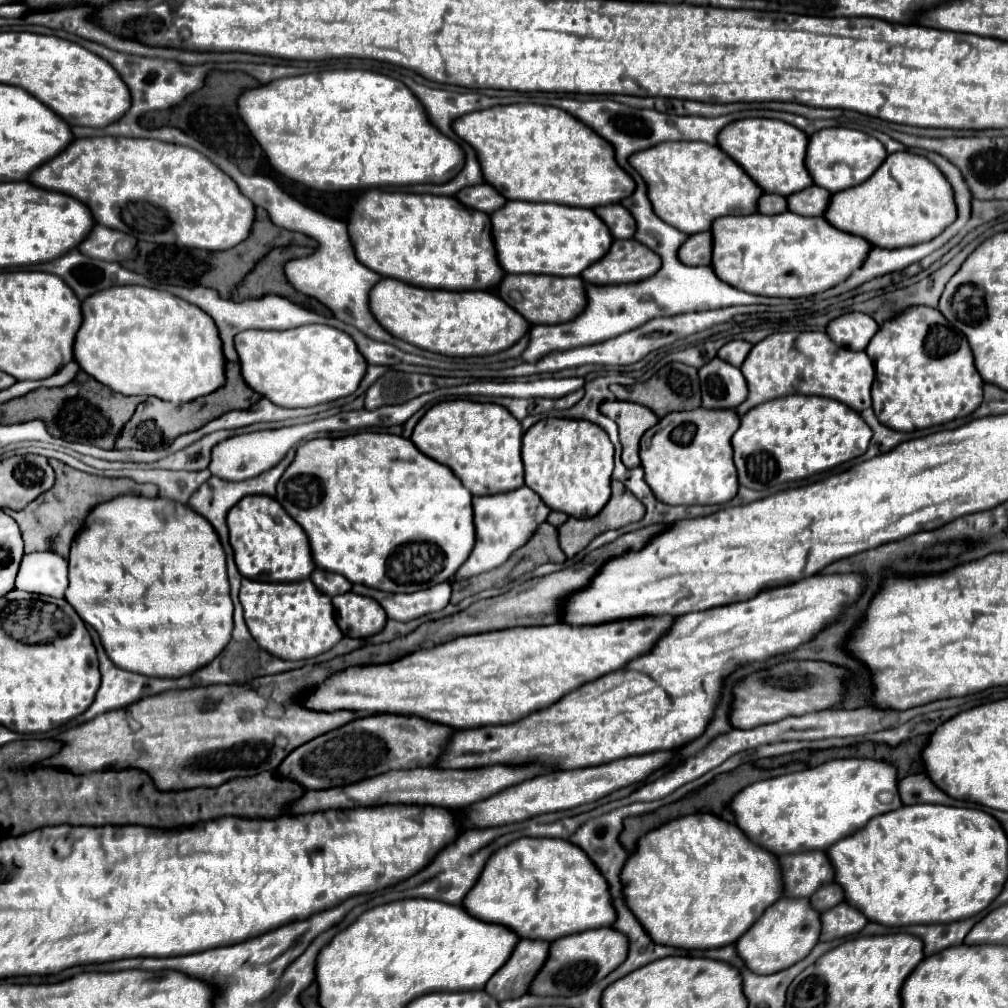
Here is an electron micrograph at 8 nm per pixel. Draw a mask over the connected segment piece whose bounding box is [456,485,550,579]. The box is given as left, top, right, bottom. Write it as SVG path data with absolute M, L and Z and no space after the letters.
M526 485L516 491L508 491L508 493L474 497L472 505L474 505L476 545L474 545L468 561L458 569L458 573L456 573L458 579L480 575L484 571L500 567L516 549L526 545L526 541L532 537L536 527L540 523L544 523L550 513L550 509L540 501L540 497Z

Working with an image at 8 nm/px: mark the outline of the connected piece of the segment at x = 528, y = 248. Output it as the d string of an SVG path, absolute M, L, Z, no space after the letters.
M508 201L502 209L490 213L490 221L494 225L498 263L506 273L536 271L558 277L580 275L594 261L602 259L612 243L612 235L604 221L600 221L592 209L582 207Z

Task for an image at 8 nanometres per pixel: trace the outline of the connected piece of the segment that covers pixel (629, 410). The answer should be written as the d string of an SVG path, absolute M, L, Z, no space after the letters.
M608 401L602 403L600 411L616 421L620 429L620 441L622 441L622 463L626 467L638 467L640 457L638 457L638 443L640 437L658 423L658 417L646 409L644 405L638 403L628 403L628 401Z

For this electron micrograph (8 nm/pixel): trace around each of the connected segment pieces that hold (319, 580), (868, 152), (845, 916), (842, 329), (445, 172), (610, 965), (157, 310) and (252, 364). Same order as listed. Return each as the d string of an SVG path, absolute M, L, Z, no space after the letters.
M314 569L310 579L318 587L318 591L322 591L322 593L326 593L330 597L334 597L338 593L348 593L352 589L352 583L346 581L342 575L330 573L330 571L324 571L324 569Z
M832 127L832 129L820 129L808 139L806 149L806 169L814 181L814 185L828 189L830 193L838 193L844 189L850 189L854 185L860 185L872 173L884 163L886 159L884 145L856 129L844 129L844 127Z
M840 903L834 909L822 913L820 941L832 941L846 935L854 935L862 931L866 923L868 919L858 909L852 909L848 903Z
M858 311L846 313L834 319L826 329L826 333L836 345L842 345L854 351L866 349L866 345L876 335L876 331L878 331L878 323L870 315L858 313Z
M338 69L282 77L256 89L248 89L238 99L238 113L252 137L264 149L270 165L280 175L318 191L446 183L464 167L464 153L458 143L442 135L428 121L426 111L414 93L402 81L374 71Z
M600 927L590 929L582 933L574 933L570 937L560 937L558 941L550 943L550 953L546 959L546 965L538 971L534 981L530 983L528 993L540 995L540 997L570 997L590 987L590 983L596 983L604 979L610 971L614 971L628 953L628 941L622 937L622 933L614 931L612 927Z
M140 285L92 293L82 301L82 325L74 339L74 361L82 371L122 395L154 395L186 403L216 391L224 381L218 329L196 305Z
M304 325L288 331L242 331L234 337L234 347L240 357L244 381L278 407L314 407L352 395L366 373L366 361L356 349L354 339L328 325Z

